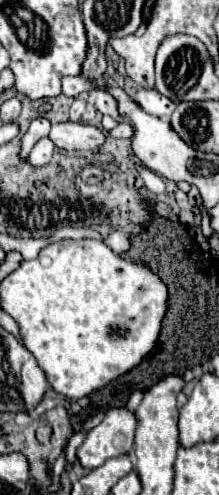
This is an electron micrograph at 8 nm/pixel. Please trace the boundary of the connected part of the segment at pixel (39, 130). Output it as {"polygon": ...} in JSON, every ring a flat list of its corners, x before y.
{"polygon":[[36,116,36,118,32,120,28,132,26,132,24,138,22,138,22,158,26,158,26,156,30,154,32,146,34,146,40,138,48,136,48,128,50,128,50,126,52,126,50,120,44,118,44,116]]}

